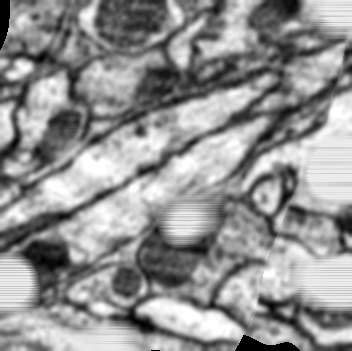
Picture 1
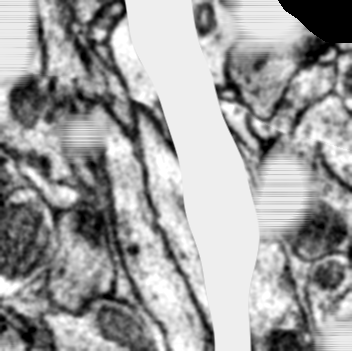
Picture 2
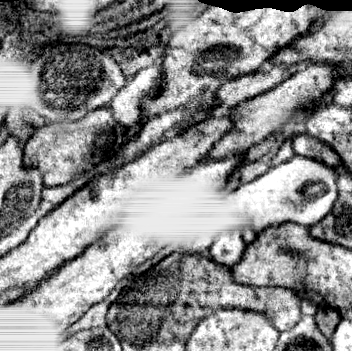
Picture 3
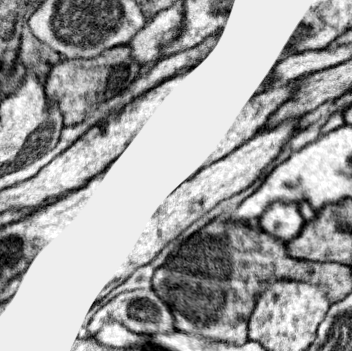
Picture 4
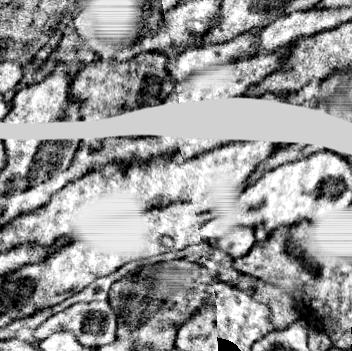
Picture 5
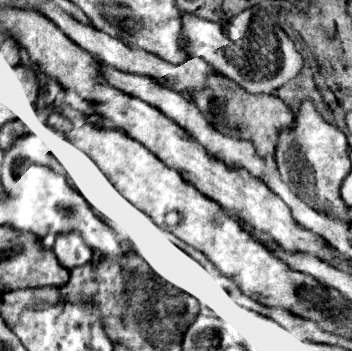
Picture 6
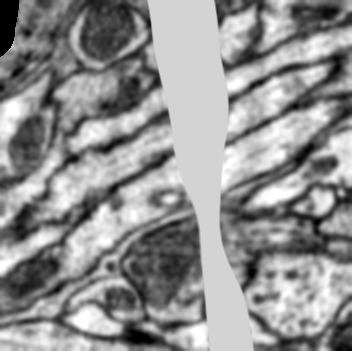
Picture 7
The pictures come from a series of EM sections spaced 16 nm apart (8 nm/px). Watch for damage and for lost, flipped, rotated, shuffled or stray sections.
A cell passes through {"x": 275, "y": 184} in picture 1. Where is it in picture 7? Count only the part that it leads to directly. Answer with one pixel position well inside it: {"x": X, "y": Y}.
{"x": 321, "y": 201}

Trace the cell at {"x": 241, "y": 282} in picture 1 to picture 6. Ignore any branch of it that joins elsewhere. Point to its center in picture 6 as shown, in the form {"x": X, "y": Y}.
{"x": 67, "y": 343}

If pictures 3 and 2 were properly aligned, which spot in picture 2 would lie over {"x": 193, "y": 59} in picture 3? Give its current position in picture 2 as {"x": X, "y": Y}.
{"x": 15, "y": 120}

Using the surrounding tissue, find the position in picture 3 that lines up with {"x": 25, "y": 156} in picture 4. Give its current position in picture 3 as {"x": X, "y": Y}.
{"x": 8, "y": 217}

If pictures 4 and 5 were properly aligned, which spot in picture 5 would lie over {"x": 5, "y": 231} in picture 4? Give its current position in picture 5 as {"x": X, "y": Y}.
{"x": 20, "y": 272}

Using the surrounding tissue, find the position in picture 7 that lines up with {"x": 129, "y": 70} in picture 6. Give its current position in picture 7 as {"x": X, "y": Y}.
{"x": 307, "y": 62}

